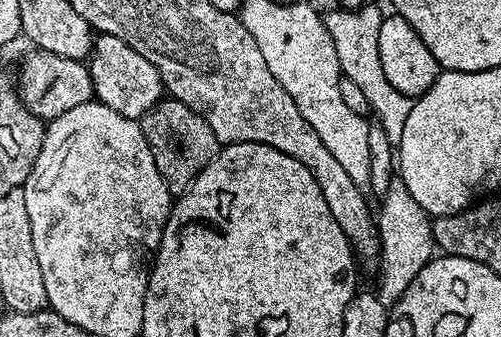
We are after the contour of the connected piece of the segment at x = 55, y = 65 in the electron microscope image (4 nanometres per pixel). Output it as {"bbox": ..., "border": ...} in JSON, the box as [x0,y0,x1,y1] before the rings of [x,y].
{"bbox":[17,49,95,121],"border":[[[38,49],[30,53],[17,70],[17,90],[21,101],[37,118],[50,121],[95,99],[91,69],[86,62]]]}

